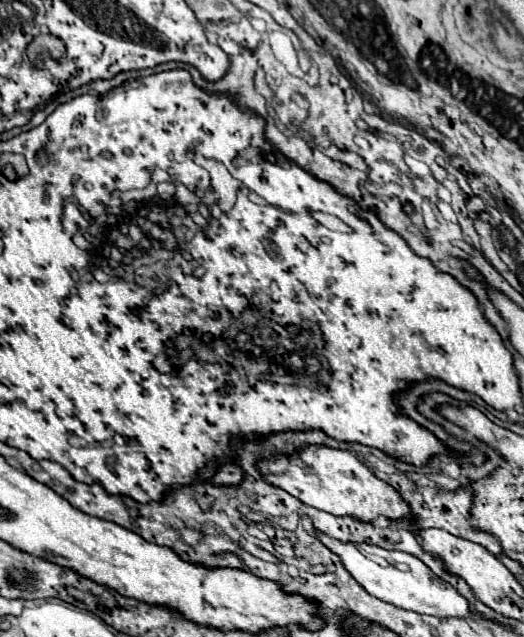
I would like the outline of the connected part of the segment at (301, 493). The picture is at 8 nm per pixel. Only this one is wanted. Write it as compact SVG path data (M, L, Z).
M307 446L303 452L291 458L263 460L259 468L267 482L271 482L273 486L279 486L301 502L333 516L351 516L359 522L375 522L379 516L385 516L387 520L413 522L413 514L409 514L409 506L401 502L401 494L397 494L393 486L377 478L373 470L369 470L349 452L325 446Z

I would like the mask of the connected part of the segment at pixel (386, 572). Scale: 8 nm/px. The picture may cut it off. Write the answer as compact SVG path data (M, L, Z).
M317 534L317 538L333 550L343 566L349 570L349 574L375 598L385 600L389 604L395 604L405 610L413 610L419 614L429 614L429 616L439 616L439 618L473 618L477 612L469 606L469 602L453 590L445 580L435 576L419 558L405 554L405 552L395 552L395 550L383 550L379 546L371 544L343 544L339 540L333 540L325 534Z

